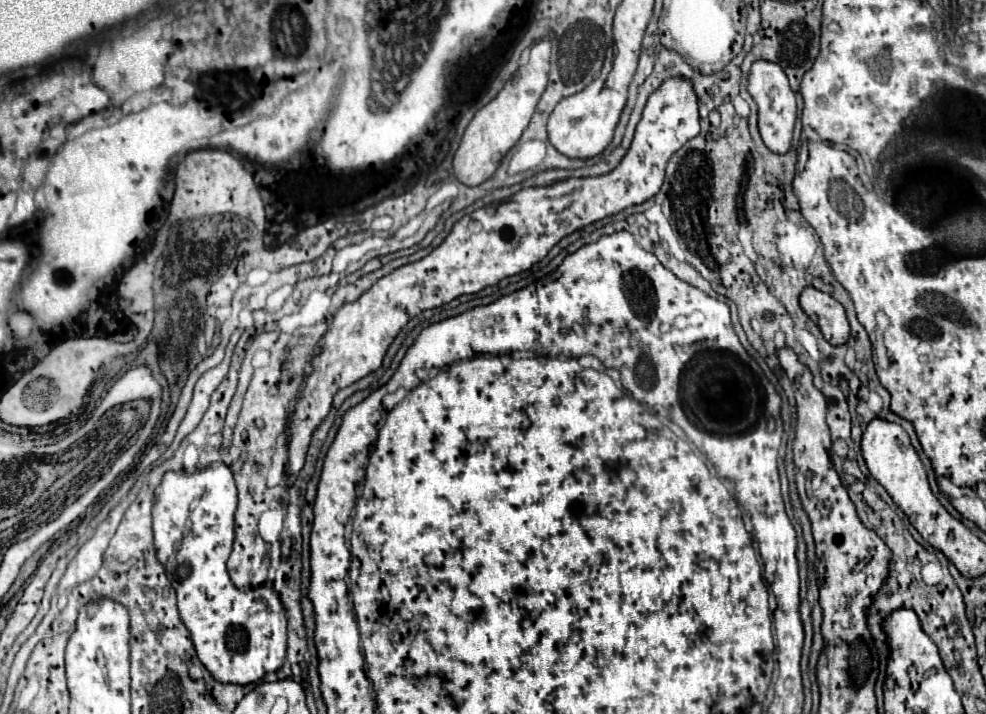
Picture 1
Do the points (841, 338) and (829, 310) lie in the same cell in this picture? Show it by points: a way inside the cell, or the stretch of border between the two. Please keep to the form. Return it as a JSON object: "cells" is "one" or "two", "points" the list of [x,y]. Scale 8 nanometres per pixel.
{"cells":"one","points":[[836,324]]}

